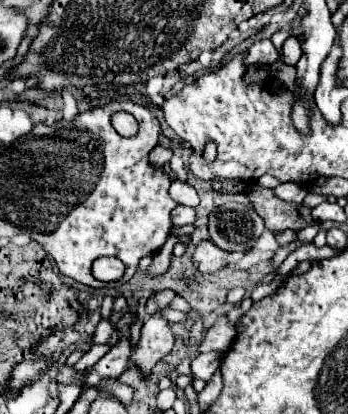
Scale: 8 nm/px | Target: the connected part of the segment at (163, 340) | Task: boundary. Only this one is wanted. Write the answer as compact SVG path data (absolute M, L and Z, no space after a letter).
M163 310L151 314L147 318L147 322L143 324L141 330L141 342L139 348L135 350L135 354L131 354L133 362L145 372L149 374L149 370L165 356L171 352L175 344L175 336L171 332L169 322L163 316Z

